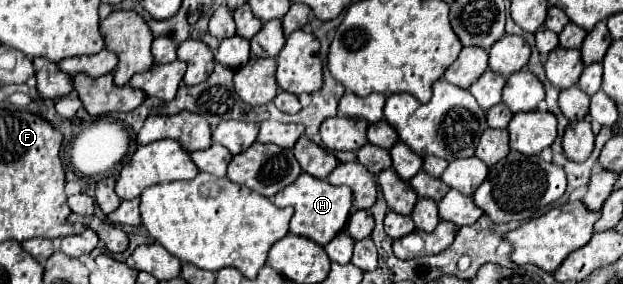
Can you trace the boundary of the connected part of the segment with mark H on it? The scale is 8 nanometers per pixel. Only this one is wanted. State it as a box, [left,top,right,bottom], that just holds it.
[273,173,351,245]

